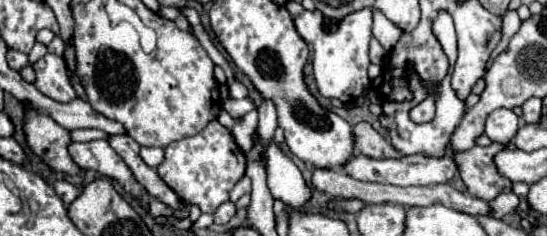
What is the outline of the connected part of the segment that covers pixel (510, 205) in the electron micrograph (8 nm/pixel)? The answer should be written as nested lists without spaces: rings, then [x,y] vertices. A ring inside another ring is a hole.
[[[503,192],[501,196],[497,196],[489,202],[489,208],[493,208],[493,212],[489,212],[489,216],[503,218],[505,214],[513,212],[517,206],[519,206],[519,198],[513,192]]]

